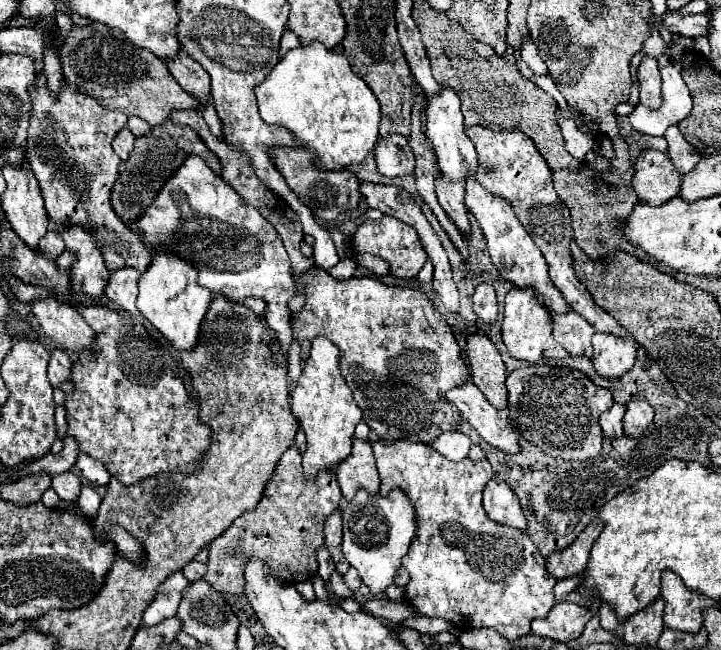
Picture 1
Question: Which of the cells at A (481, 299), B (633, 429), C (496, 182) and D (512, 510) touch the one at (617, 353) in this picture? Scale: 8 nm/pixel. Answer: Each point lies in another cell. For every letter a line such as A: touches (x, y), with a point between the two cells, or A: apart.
A: apart
B: apart
C: touches (614, 335)
D: apart

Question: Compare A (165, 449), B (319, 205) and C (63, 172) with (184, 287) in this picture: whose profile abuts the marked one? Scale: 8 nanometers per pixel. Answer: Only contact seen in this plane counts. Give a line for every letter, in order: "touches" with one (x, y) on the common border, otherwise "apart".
A: touches (159, 333)
B: apart
C: touches (148, 266)

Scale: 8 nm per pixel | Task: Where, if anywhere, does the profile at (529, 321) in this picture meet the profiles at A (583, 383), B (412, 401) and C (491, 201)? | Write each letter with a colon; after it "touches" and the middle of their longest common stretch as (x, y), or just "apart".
A: touches (543, 361)
B: apart
C: touches (534, 298)

